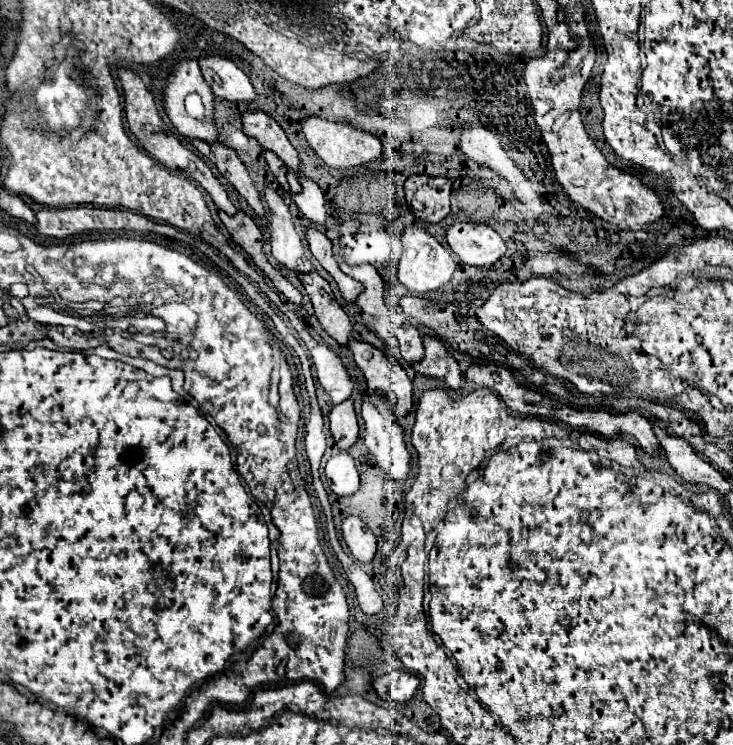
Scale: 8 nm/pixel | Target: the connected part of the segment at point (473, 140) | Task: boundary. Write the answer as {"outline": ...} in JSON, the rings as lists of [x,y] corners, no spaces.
{"outline":[[[464,123],[460,135],[460,149],[478,163],[488,165],[500,175],[508,177],[508,183],[514,187],[524,179],[522,171],[512,163],[510,155],[502,149],[498,137],[494,137],[488,129],[478,123]]]}

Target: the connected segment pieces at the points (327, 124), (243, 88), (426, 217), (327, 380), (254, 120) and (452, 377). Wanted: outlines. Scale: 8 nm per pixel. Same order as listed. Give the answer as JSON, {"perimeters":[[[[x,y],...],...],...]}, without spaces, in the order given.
{"perimeters":[[[[312,115],[312,117],[304,119],[302,131],[304,131],[310,147],[316,151],[316,155],[330,167],[354,167],[354,165],[374,161],[382,155],[380,139],[368,131],[352,127],[350,123],[336,123],[336,121],[328,121],[328,119]]],[[[210,55],[200,57],[198,63],[202,69],[202,77],[208,81],[216,97],[236,103],[252,103],[256,99],[250,79],[236,67],[234,61],[220,55]]],[[[410,175],[404,183],[405,199],[412,213],[428,223],[438,223],[450,213],[452,181],[446,177]]],[[[294,315],[290,317],[290,321],[310,351],[312,363],[316,365],[316,377],[318,377],[320,385],[326,389],[326,393],[332,397],[334,403],[346,401],[354,389],[354,383],[348,375],[344,363],[340,361],[340,357],[328,345],[312,339],[310,333],[306,331],[304,323],[300,323]]],[[[246,111],[246,113],[242,113],[242,125],[244,125],[246,135],[256,137],[258,143],[264,149],[274,151],[284,161],[284,165],[288,167],[286,177],[288,177],[290,191],[298,193],[302,189],[298,179],[296,179],[298,173],[300,173],[300,167],[298,167],[300,161],[298,161],[296,149],[290,145],[282,127],[270,115],[266,115],[264,111]]],[[[424,335],[422,341],[424,341],[424,359],[418,363],[412,363],[414,371],[426,377],[442,379],[448,389],[458,391],[462,383],[462,373],[460,373],[456,359],[436,337]]]]}

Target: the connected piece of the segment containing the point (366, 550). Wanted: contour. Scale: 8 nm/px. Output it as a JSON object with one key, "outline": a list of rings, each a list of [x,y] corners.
{"outline":[[[348,515],[342,521],[342,537],[344,537],[344,543],[348,545],[350,553],[358,561],[364,561],[364,563],[372,561],[372,557],[376,553],[376,537],[360,517]]]}

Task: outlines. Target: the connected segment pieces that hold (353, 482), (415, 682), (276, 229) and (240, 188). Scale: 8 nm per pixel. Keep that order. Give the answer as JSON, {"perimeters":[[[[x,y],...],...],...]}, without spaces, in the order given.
{"perimeters":[[[[338,453],[338,455],[330,457],[324,473],[330,481],[330,489],[336,495],[352,495],[360,487],[356,463],[348,453]]],[[[390,671],[374,681],[374,689],[380,697],[400,701],[400,703],[412,699],[418,685],[420,685],[420,679],[406,671]]],[[[264,187],[264,201],[266,201],[266,211],[268,211],[268,229],[270,229],[270,247],[272,247],[272,257],[286,265],[288,269],[308,273],[314,271],[310,265],[308,257],[304,255],[302,241],[294,229],[290,211],[282,197],[272,189]]],[[[186,137],[188,143],[192,143],[204,157],[208,157],[216,167],[218,171],[234,185],[234,189],[248,201],[248,205],[258,213],[258,215],[266,215],[264,207],[262,207],[262,201],[260,201],[260,195],[244,167],[244,163],[240,161],[240,157],[236,155],[234,149],[222,145],[222,143],[208,143],[208,141],[196,141],[196,139],[190,139]]]]}

